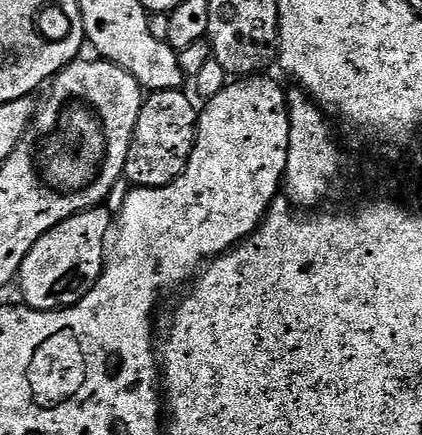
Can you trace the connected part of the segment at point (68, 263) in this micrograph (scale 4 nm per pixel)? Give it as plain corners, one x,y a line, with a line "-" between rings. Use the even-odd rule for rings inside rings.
108,207
88,208
55,226
31,246
21,264
21,296
35,312
55,312
75,306
95,286
105,268
107,245
115,228

